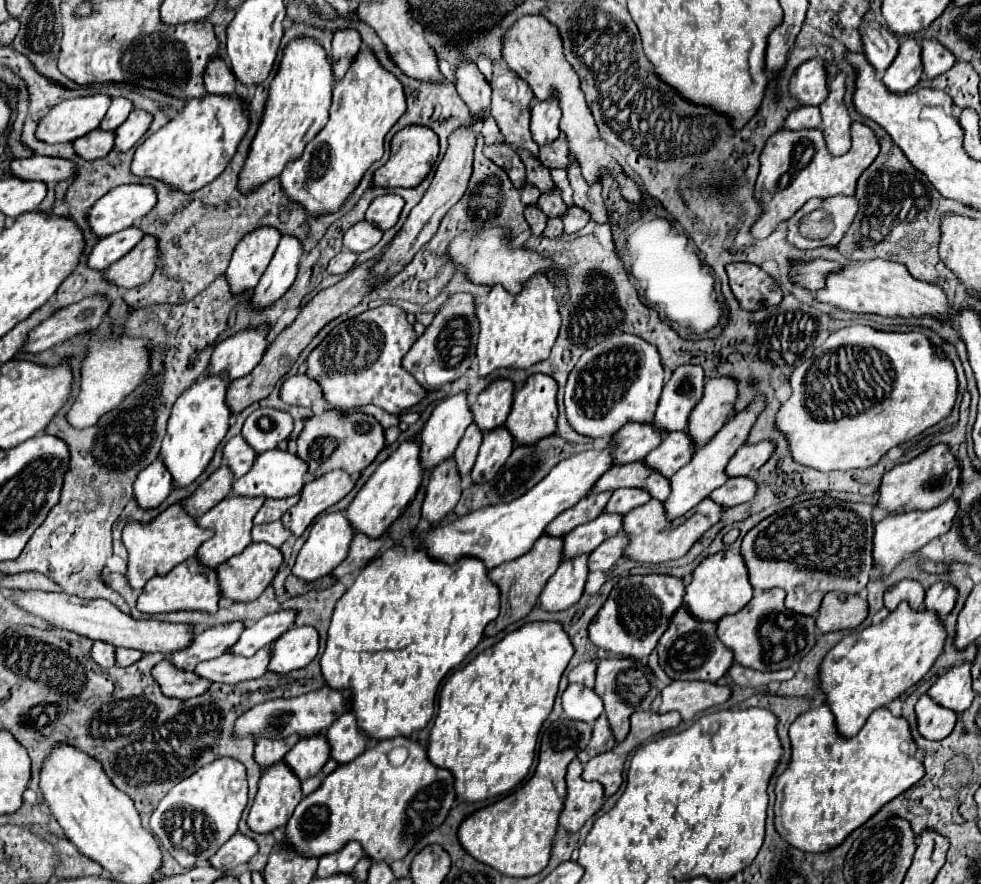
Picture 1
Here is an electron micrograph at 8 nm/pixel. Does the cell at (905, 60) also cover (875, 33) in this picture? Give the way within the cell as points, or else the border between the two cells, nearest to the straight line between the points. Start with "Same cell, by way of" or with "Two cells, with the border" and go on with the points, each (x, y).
Two cells, with the border (881, 79), (884, 76), (886, 69), (890, 67), (892, 61), (894, 61), (896, 55), (898, 54), (900, 39)

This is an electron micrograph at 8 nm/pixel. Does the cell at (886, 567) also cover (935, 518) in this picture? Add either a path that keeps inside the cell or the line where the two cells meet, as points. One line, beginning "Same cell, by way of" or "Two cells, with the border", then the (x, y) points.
Same cell, by way of (908, 537)

